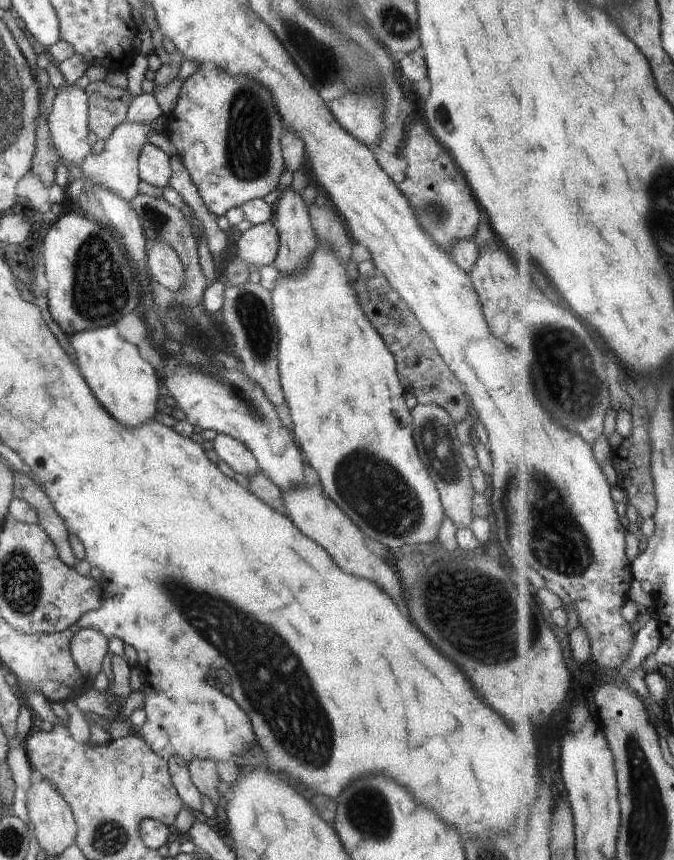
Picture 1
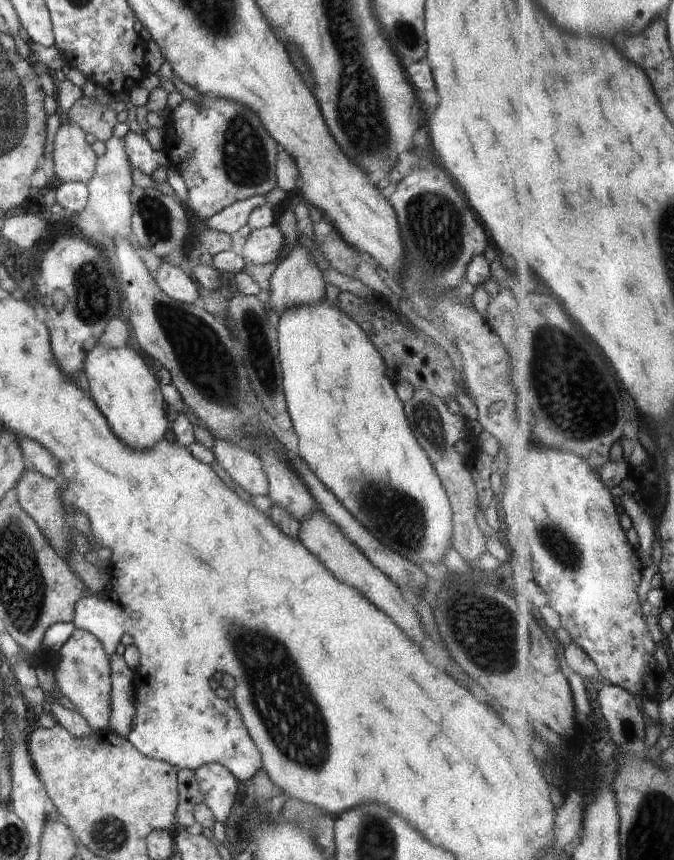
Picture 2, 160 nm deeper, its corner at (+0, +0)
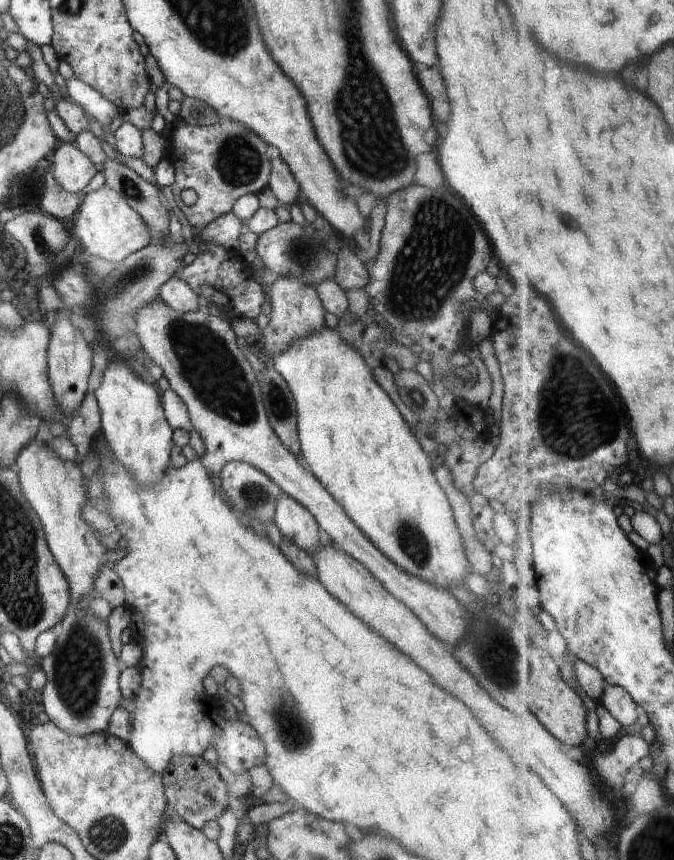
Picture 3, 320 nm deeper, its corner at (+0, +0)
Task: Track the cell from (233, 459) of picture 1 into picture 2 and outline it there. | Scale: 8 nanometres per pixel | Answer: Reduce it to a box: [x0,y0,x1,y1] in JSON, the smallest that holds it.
[211,439,269,496]

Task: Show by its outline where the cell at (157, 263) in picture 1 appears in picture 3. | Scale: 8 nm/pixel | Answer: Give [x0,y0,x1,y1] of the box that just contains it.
[159,276,200,314]

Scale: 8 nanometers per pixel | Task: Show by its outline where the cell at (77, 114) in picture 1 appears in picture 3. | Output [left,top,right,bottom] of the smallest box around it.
[50,142,97,193]

